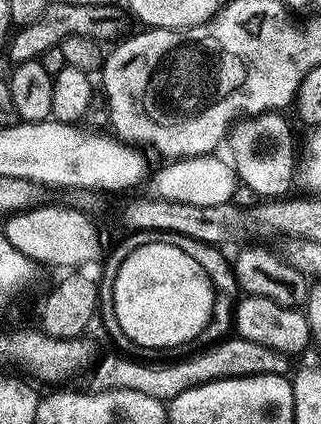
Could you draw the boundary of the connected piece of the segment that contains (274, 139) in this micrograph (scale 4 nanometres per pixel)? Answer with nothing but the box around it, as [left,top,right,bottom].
[228,112,294,200]

